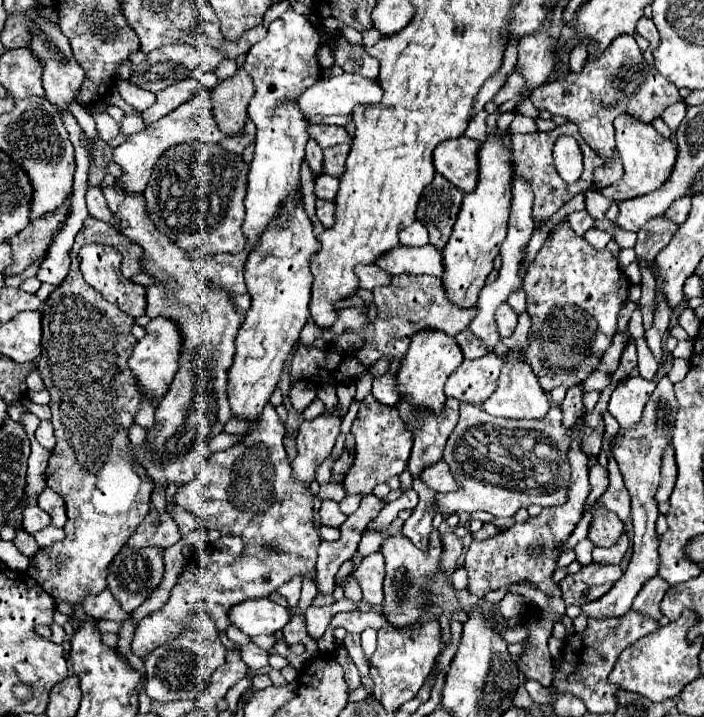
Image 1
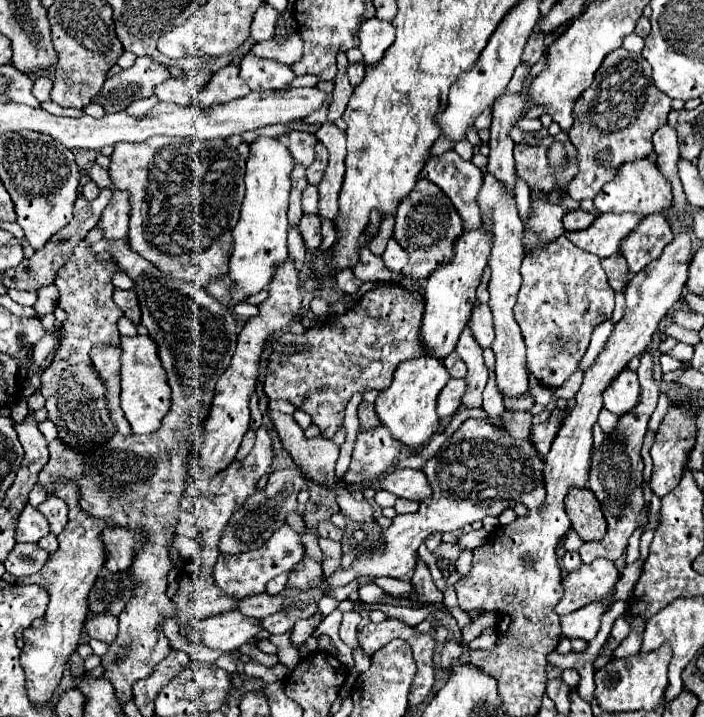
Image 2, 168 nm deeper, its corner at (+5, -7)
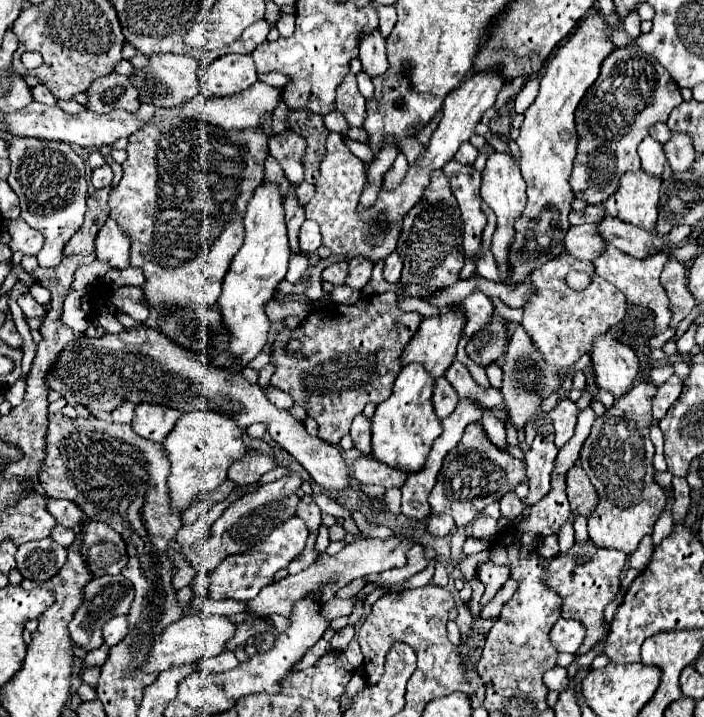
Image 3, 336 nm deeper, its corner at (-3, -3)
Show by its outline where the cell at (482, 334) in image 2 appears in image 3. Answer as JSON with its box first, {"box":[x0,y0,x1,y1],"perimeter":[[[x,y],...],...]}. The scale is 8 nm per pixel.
{"box":[457,291,493,337],"perimeter":[[[475,291],[475,293],[467,295],[457,307],[459,307],[459,311],[465,313],[463,335],[467,335],[467,337],[471,337],[479,329],[483,329],[489,323],[491,315],[493,315],[493,303],[481,291]]]}

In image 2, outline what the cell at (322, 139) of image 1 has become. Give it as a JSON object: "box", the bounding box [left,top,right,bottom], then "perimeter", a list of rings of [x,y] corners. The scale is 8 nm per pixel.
{"box":[279,131,319,167],"perimeter":[[[291,131],[287,135],[281,135],[279,141],[289,147],[289,151],[293,153],[295,163],[301,163],[305,167],[309,167],[313,163],[313,159],[315,159],[315,145],[319,141],[313,133]]]}

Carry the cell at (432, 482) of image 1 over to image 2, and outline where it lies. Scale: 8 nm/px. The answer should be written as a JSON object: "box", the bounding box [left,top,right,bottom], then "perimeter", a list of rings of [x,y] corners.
{"box":[383,469,431,501],"perimeter":[[[399,469],[391,471],[383,479],[383,489],[395,493],[397,497],[423,501],[431,497],[431,485],[427,485],[427,475],[419,469]]]}

